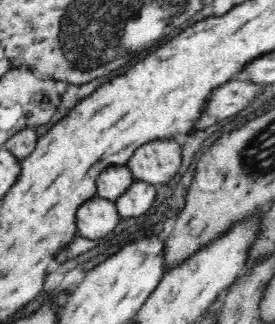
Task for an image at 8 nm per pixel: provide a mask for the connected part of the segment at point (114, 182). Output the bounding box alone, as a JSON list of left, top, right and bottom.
[96,165,134,201]

